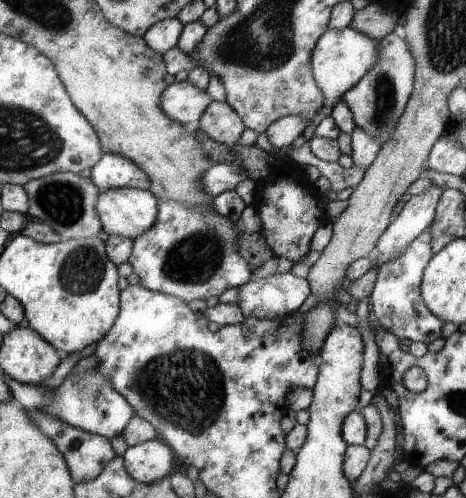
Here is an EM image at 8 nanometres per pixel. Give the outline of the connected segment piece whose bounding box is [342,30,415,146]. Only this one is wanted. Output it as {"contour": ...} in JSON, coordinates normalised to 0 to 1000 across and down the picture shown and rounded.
{"contour":[[[854,60],[813,82],[811,92],[818,112],[803,137],[770,171],[747,181],[734,199],[749,209],[766,255],[807,275],[820,293],[845,275],[848,255],[871,225],[873,207],[882,199],[891,163],[891,120],[880,90]]]}

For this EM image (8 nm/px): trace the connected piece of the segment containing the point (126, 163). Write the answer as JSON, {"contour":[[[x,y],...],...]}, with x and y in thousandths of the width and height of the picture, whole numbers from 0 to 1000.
{"contour":[[[223,307],[195,337],[193,357],[223,386],[262,376],[320,382],[324,373],[307,335],[260,309]]]}

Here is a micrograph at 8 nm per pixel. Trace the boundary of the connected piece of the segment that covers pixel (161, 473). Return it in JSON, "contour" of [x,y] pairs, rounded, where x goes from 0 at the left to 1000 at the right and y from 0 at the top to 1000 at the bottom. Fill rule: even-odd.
{"contour":[[[339,878],[277,896],[260,920],[275,952],[292,968],[339,968],[369,944],[369,904]]]}

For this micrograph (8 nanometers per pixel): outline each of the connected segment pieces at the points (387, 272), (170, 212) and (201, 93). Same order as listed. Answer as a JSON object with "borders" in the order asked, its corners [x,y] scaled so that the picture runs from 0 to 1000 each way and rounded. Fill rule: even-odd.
{"borders":[[[[921,454],[888,482],[869,494],[869,502],[845,520],[835,520],[813,534],[809,562],[796,588],[800,629],[815,645],[818,659],[828,659],[856,683],[876,681],[884,689],[903,687],[921,693],[948,677],[955,649],[933,635],[916,610],[910,610],[906,590],[906,546],[931,516],[927,488],[927,454]]],[[[341,404],[341,434],[335,450],[305,476],[285,482],[285,500],[273,522],[285,534],[285,546],[300,556],[298,570],[313,580],[367,590],[395,606],[408,602],[446,602],[472,594],[476,586],[519,576],[541,562],[539,536],[515,512],[513,488],[517,448],[472,434],[451,414],[403,414],[393,406]]],[[[408,161],[376,165],[350,179],[345,213],[361,237],[399,253],[423,251],[455,197],[442,181],[421,177]]]]}

